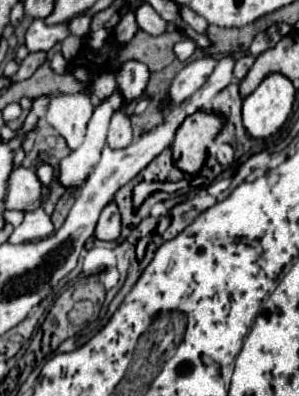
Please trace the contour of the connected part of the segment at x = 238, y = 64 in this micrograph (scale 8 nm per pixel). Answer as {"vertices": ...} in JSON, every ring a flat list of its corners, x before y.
{"vertices":[[243,56,243,58,239,58,239,60,235,60,235,68,233,68,233,76,237,78,237,80,241,80,245,74,247,74,247,70,251,68,251,64,253,64,253,56]]}

